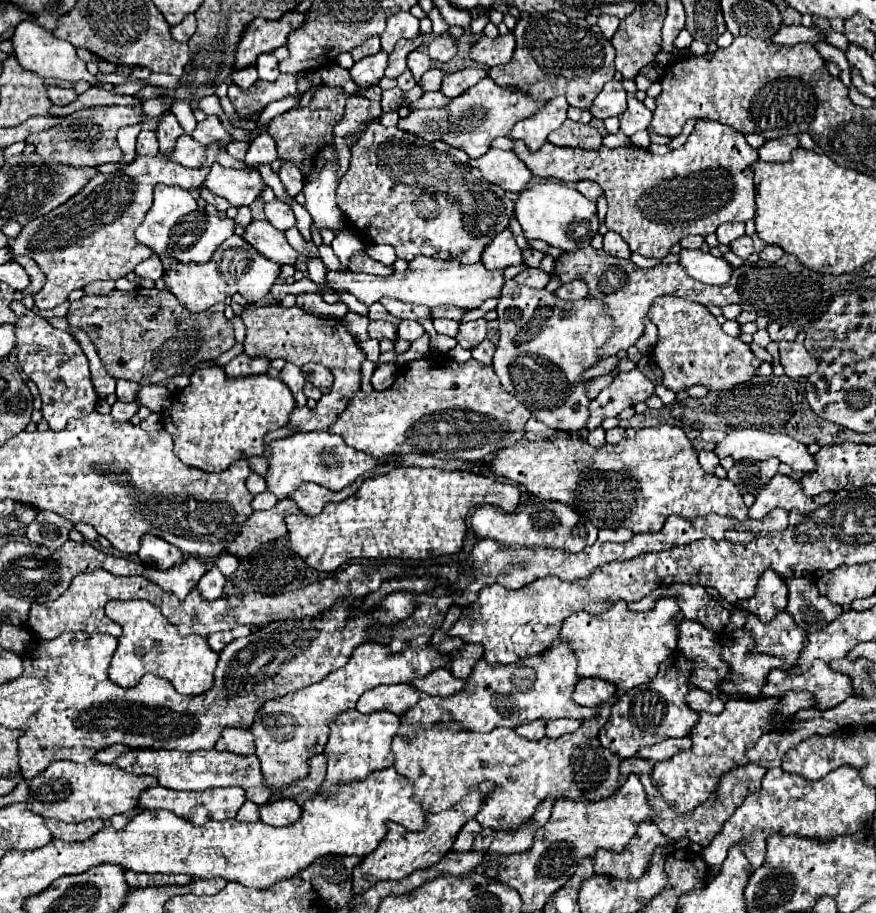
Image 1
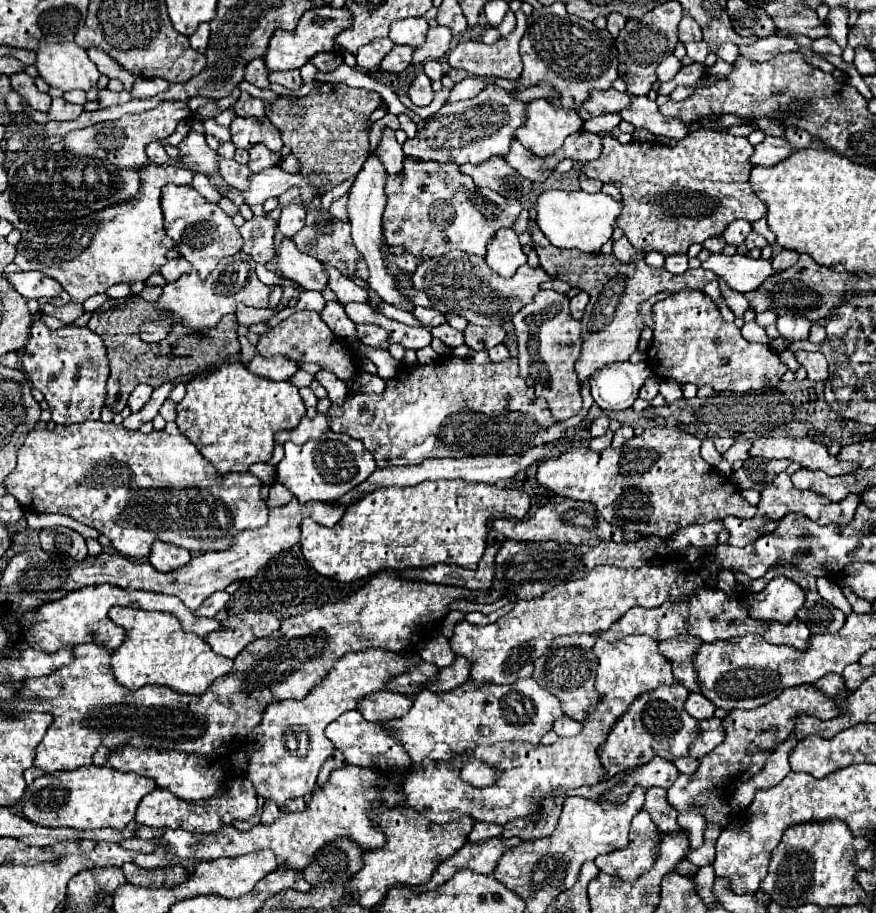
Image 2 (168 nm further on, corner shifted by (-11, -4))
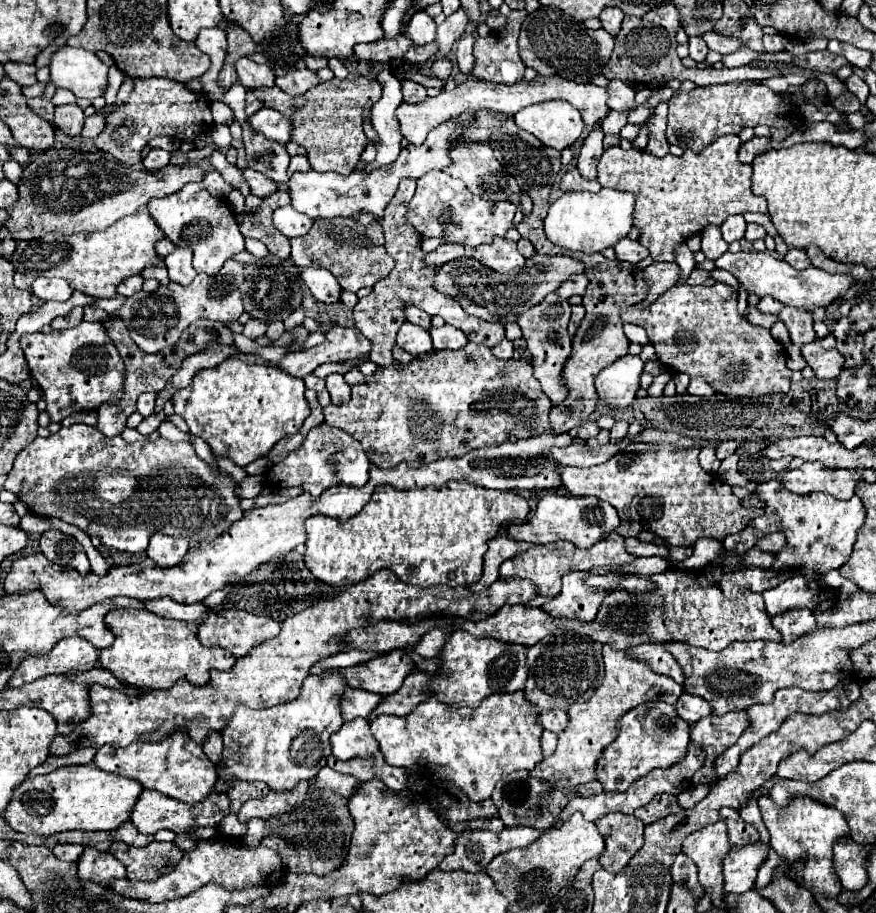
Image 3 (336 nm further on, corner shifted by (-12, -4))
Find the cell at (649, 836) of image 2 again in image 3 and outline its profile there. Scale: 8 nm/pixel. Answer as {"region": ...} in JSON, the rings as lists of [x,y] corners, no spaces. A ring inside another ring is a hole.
{"region":[[[608,813],[596,821],[596,827],[606,839],[606,849],[598,859],[600,865],[610,873],[620,873],[644,845],[644,823],[634,815]]]}

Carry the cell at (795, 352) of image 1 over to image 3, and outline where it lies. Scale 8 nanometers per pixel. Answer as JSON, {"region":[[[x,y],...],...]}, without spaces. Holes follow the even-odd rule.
{"region":[[[806,343],[800,347],[802,357],[812,367],[818,379],[836,379],[842,369],[842,355],[836,349],[822,349],[816,343]]]}

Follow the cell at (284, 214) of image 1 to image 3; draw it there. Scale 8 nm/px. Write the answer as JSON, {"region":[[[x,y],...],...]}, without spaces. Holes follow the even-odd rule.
{"region":[[[282,207],[274,211],[274,225],[280,233],[284,233],[286,237],[298,237],[298,235],[306,235],[312,227],[312,219],[308,219],[304,213],[296,211],[294,207]]]}

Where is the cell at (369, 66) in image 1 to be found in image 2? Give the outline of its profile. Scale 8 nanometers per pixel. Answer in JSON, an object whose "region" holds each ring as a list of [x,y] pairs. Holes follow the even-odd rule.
{"region":[[[395,47],[383,61],[381,61],[381,69],[389,71],[389,73],[401,73],[411,65],[411,55],[413,55],[413,47]]]}

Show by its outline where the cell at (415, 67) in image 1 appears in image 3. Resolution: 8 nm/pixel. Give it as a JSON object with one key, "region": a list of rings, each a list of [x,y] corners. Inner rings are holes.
{"region":[[[436,59],[432,63],[432,73],[438,77],[438,79],[448,79],[450,73],[452,73],[452,63],[448,59]]]}

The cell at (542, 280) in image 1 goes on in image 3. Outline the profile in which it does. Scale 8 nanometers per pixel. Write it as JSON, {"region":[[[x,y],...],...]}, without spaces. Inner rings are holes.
{"region":[[[578,273],[578,275],[570,277],[568,281],[564,281],[564,283],[558,287],[556,293],[558,293],[560,297],[564,297],[564,299],[568,299],[568,297],[572,297],[572,295],[584,295],[586,285],[588,285],[588,277],[586,277],[584,273]]]}

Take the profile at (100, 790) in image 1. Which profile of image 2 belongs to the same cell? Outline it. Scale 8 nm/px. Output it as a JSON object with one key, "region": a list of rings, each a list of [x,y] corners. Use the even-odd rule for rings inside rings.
{"region":[[[79,767],[73,771],[45,773],[35,779],[21,797],[23,817],[41,827],[73,827],[73,829],[97,829],[111,827],[123,829],[133,821],[139,801],[157,789],[155,781],[137,773],[123,773],[113,767]]]}

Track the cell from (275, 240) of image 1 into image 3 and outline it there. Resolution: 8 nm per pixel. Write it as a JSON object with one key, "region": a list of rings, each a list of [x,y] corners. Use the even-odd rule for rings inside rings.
{"region":[[[310,265],[308,269],[304,269],[304,271],[300,273],[300,277],[302,277],[304,285],[312,291],[312,295],[314,295],[318,301],[322,301],[322,303],[338,301],[342,287],[338,285],[336,277],[334,277],[328,269]]]}

